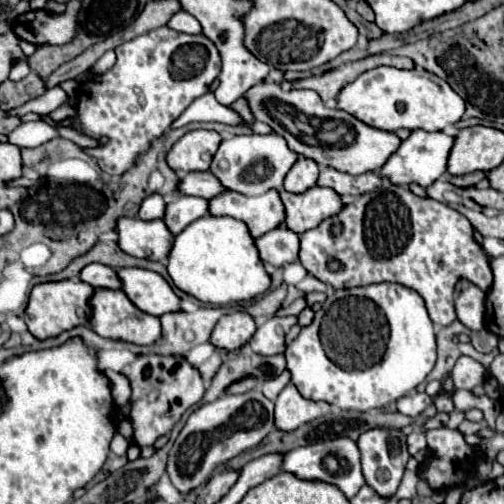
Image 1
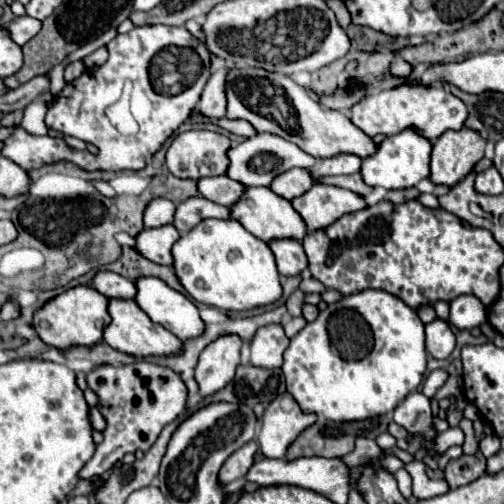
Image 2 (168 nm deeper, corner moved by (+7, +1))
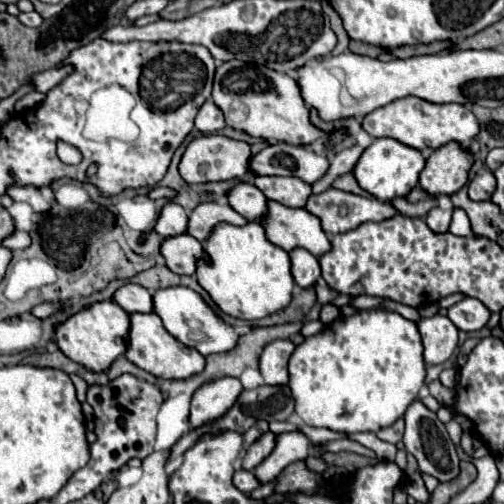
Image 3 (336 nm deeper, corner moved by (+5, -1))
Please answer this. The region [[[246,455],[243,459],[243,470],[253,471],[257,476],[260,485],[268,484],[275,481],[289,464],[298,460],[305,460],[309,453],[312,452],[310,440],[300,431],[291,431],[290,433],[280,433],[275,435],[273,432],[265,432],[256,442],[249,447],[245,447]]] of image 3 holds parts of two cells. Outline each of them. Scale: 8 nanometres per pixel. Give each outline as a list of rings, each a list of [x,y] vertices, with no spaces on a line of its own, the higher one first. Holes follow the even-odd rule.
[[[265,432],[256,442],[249,447],[245,447],[246,455],[243,459],[243,470],[253,471],[268,455],[276,445],[276,435],[273,432]]]
[[[300,431],[280,433],[276,435],[276,445],[271,454],[256,468],[254,476],[257,476],[260,485],[275,481],[289,464],[298,460],[305,460],[312,452],[310,440]]]

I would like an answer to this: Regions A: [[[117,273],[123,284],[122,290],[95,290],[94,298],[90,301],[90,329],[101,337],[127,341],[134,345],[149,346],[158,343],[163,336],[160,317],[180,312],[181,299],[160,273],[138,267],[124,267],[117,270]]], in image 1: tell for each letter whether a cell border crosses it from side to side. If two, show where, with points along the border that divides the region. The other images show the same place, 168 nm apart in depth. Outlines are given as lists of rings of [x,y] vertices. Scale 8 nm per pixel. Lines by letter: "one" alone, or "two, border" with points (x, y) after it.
A: two, border (122, 289), (124, 294), (141, 310), (159, 318)

